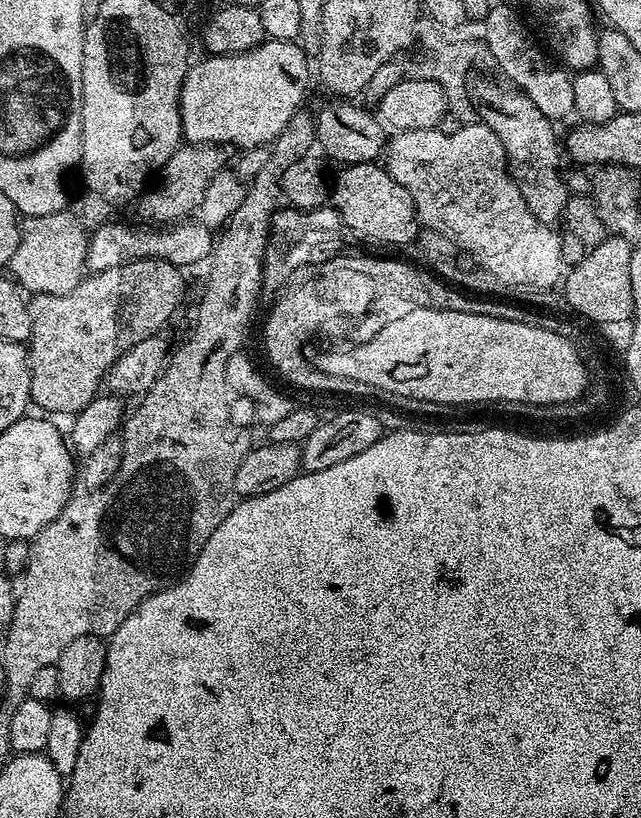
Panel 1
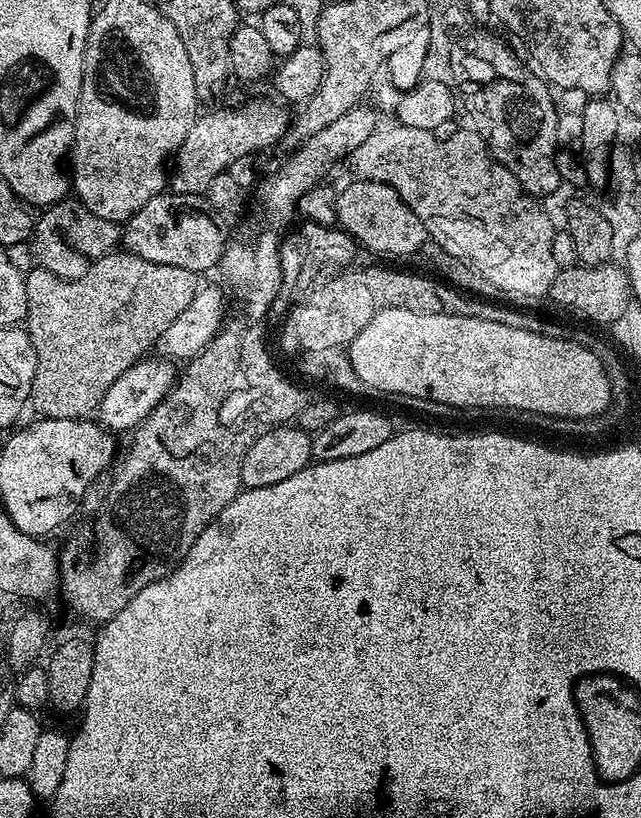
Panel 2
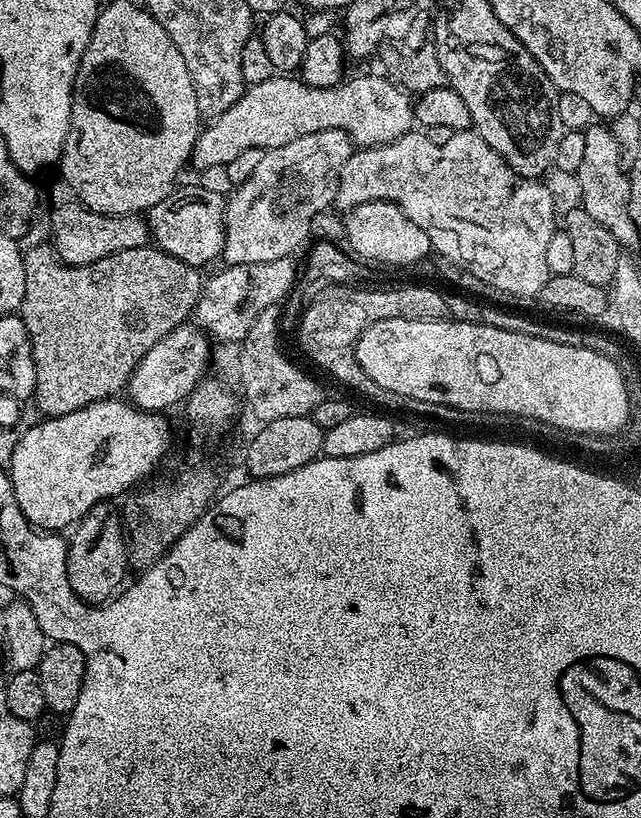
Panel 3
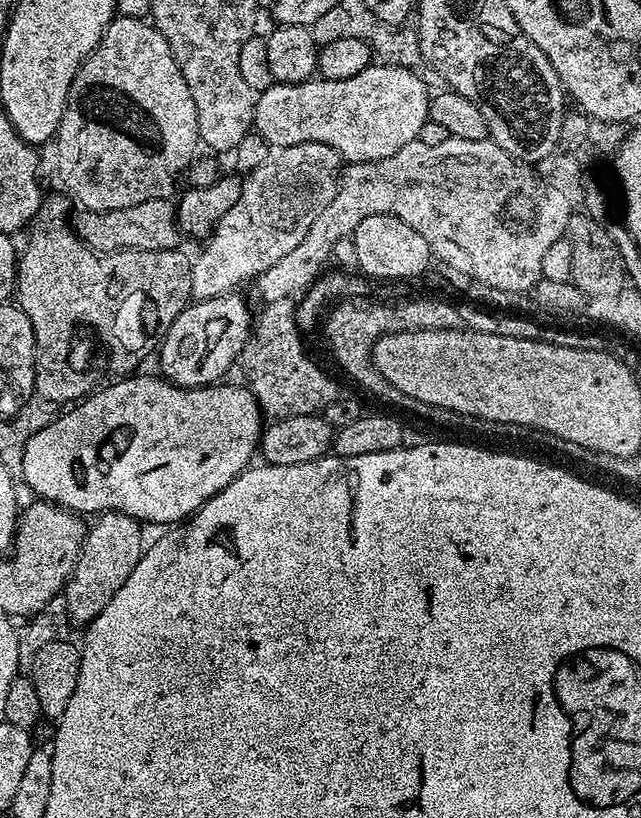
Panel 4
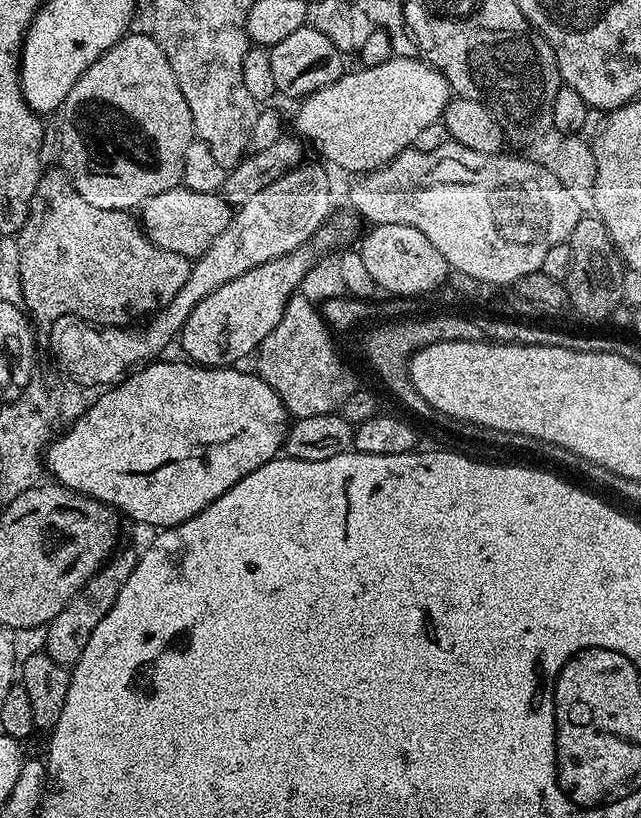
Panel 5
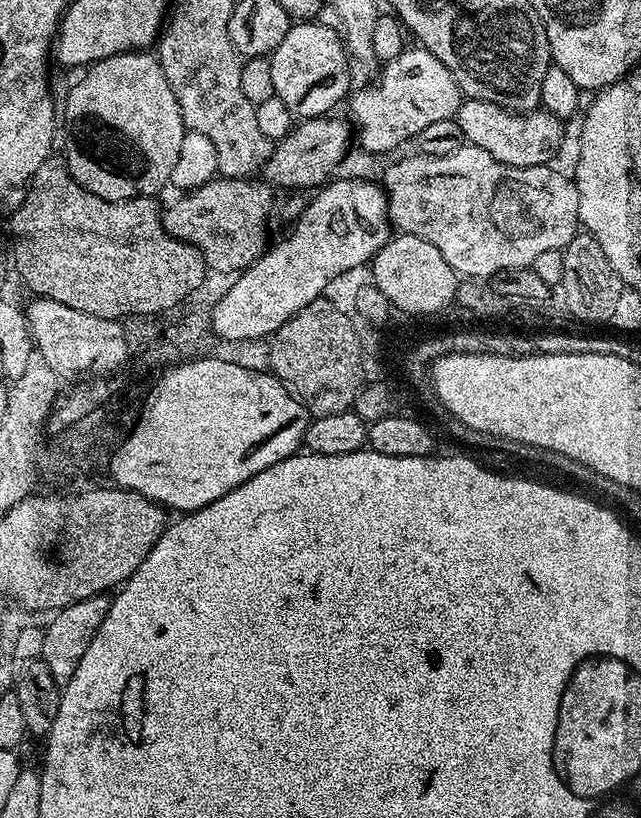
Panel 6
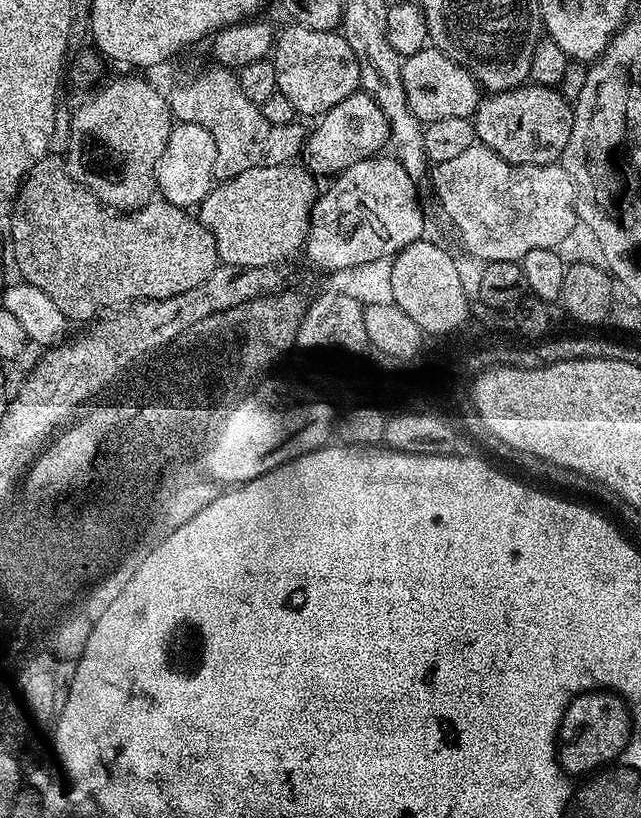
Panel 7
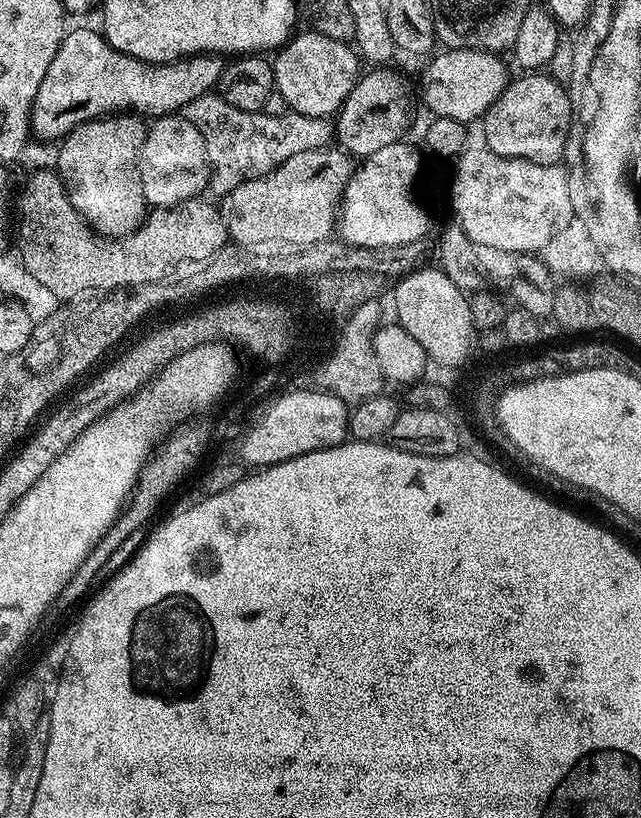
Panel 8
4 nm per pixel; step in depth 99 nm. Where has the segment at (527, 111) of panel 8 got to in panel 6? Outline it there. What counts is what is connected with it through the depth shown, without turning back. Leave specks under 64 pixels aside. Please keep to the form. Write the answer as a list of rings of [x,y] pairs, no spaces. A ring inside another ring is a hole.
[[[465,99],[454,117],[461,128],[463,139],[478,146],[498,162],[506,166],[529,168],[539,164],[547,165],[548,160],[560,148],[560,126],[562,120],[545,110],[535,112],[512,112],[494,102]]]

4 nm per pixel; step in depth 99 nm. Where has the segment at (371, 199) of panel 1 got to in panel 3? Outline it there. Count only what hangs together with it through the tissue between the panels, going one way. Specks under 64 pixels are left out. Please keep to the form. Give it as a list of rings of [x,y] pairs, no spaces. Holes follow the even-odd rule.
[[[385,200],[362,202],[362,206],[347,209],[343,217],[345,241],[353,256],[361,261],[373,260],[376,264],[389,264],[392,268],[404,268],[416,264],[432,252],[430,238],[419,226],[414,226],[398,206]]]

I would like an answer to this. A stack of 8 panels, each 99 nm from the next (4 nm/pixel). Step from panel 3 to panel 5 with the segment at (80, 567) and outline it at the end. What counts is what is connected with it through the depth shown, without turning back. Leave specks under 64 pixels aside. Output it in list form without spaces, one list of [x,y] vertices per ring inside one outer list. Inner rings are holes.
[[[119,549],[103,567],[92,576],[90,582],[86,584],[77,594],[71,598],[59,611],[59,613],[46,626],[47,636],[44,639],[44,651],[52,660],[64,667],[74,666],[86,650],[86,645],[90,640],[102,618],[109,613],[110,607],[114,606],[118,594],[125,585],[126,578],[133,573],[134,566],[138,559],[137,551]]]

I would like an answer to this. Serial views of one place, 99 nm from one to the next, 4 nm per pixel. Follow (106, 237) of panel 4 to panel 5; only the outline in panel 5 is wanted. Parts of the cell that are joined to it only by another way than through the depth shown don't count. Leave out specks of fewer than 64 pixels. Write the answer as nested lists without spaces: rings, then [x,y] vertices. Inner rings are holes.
[[[181,186],[166,190],[162,194],[154,194],[154,198],[145,200],[139,209],[138,219],[148,239],[153,240],[159,248],[195,258],[209,248],[214,238],[222,234],[222,230],[226,230],[226,226],[232,222],[233,211],[233,205],[223,195],[195,192]]]

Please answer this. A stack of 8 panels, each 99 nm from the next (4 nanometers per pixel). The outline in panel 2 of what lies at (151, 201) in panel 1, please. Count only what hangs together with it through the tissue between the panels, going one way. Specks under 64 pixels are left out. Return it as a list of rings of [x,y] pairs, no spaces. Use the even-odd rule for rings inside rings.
[[[244,104],[241,108],[224,108],[221,112],[197,115],[190,126],[190,134],[186,134],[175,154],[176,173],[170,176],[171,191],[186,196],[207,193],[213,178],[231,169],[238,158],[257,154],[271,144],[279,145],[290,123],[290,112],[288,116],[287,110],[283,108],[285,105],[280,104]]]

